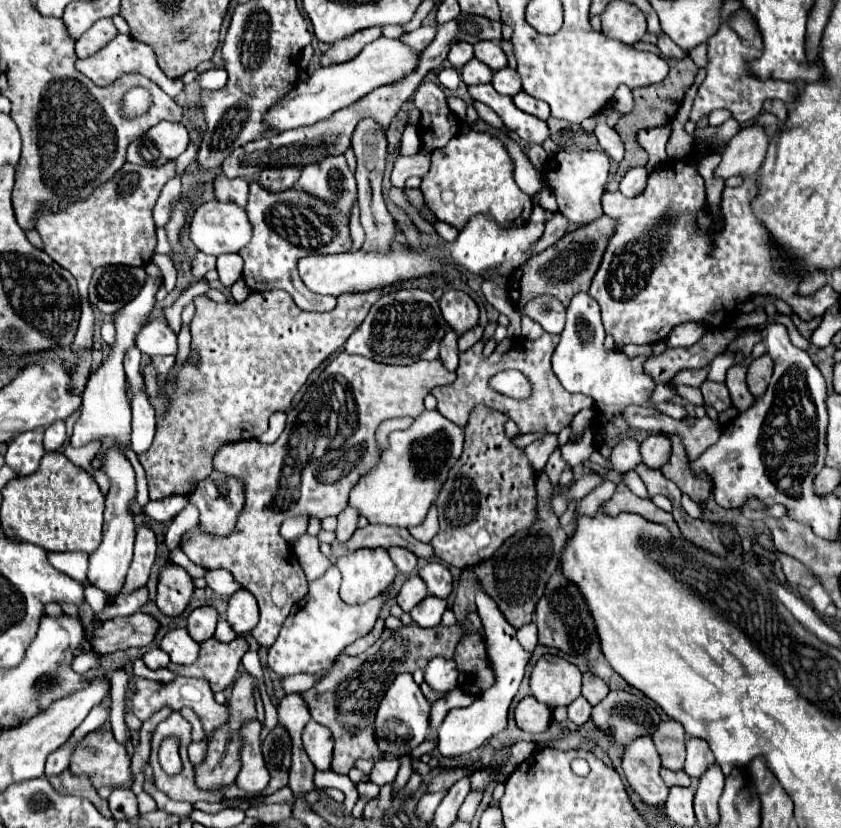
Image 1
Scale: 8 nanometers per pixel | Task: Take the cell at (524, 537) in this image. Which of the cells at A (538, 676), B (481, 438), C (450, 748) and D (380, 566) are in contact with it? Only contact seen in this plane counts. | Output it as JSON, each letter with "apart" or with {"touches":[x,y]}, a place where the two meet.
{"A":"apart","B":{"touches":[513,533]},"C":{"touches":[493,600]},"D":"apart"}

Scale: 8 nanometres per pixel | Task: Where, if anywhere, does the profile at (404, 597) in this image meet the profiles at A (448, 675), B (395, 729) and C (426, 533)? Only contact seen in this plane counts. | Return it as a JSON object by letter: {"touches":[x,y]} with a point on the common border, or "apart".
{"A":"apart","B":"apart","C":"apart"}

